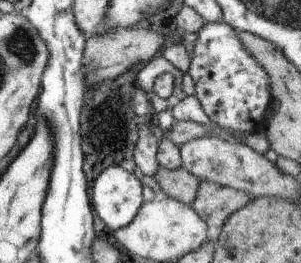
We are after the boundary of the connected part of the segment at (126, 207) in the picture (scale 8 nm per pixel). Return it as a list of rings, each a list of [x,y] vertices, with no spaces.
[[[118,165],[100,172],[91,191],[93,211],[112,232],[126,226],[143,203],[140,181]]]

